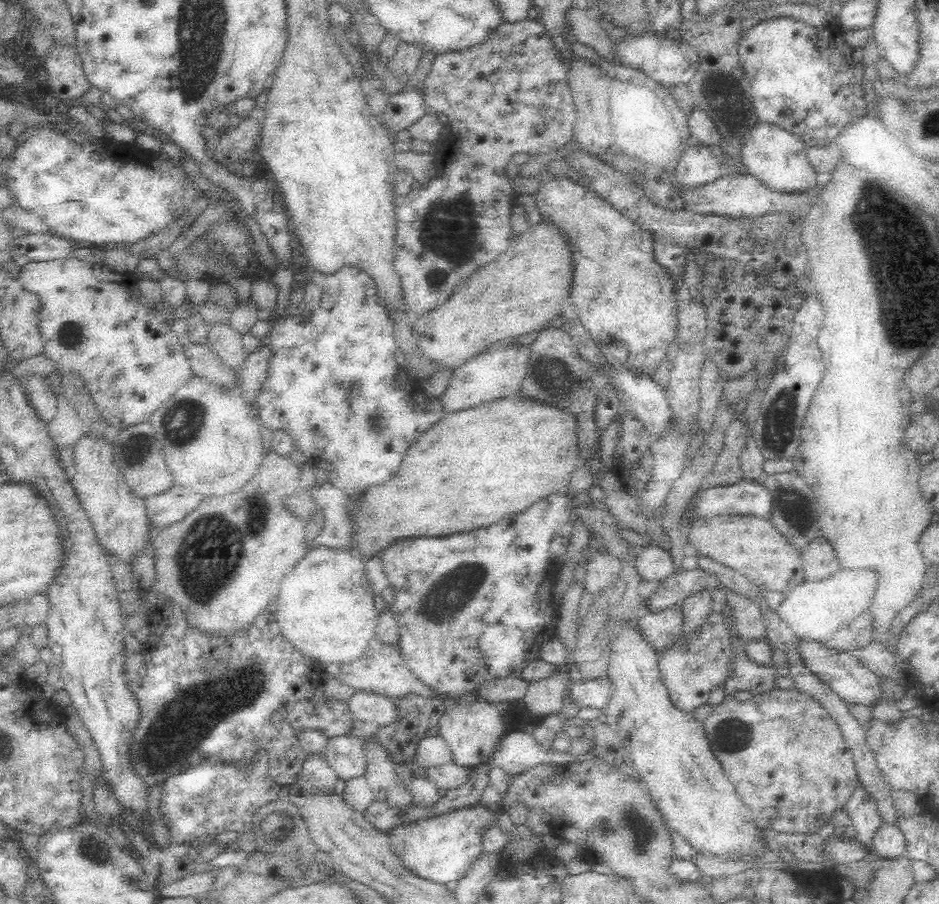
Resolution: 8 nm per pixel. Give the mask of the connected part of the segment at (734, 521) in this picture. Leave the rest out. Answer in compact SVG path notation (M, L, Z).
M714 515L709 519L700 519L692 523L688 528L690 545L701 550L704 554L722 563L726 574L738 572L758 588L763 588L766 593L772 596L774 593L786 594L786 590L792 590L802 582L802 570L788 570L786 564L794 562L794 548L784 538L783 534L771 523L768 518L748 515Z

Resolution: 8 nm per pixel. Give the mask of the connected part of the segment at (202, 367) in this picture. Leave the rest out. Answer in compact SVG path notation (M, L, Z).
M185 340L185 351L196 377L202 377L207 381L223 379L225 375L223 360L207 345L194 345Z

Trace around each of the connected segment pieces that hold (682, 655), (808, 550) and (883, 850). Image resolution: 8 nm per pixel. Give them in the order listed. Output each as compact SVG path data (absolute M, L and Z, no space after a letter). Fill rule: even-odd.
M720 596L717 599L723 603L720 611L711 608L711 612L700 627L691 632L680 630L675 635L672 645L657 652L657 664L669 697L676 708L686 712L700 714L703 707L712 704L711 696L718 689L723 691L738 652L747 650L749 646L749 642L739 636L734 609L730 607L730 602Z
M816 534L812 538L816 540L804 548L804 578L822 580L838 570L838 560L823 536Z
M882 821L872 834L872 850L877 858L896 858L906 853L907 842L903 830L894 822Z

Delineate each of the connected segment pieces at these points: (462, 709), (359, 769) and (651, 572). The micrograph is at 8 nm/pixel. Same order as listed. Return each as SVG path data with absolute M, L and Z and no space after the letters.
M484 698L456 700L446 705L445 714L440 720L440 735L452 749L453 762L461 767L472 768L478 763L489 761L499 740L504 736L504 711L498 704Z
M356 731L330 737L322 756L336 771L341 784L345 780L365 776L367 773L368 763L363 751L363 742Z
M641 543L643 551L637 556L637 569L643 581L658 583L678 570L669 549L658 544Z

